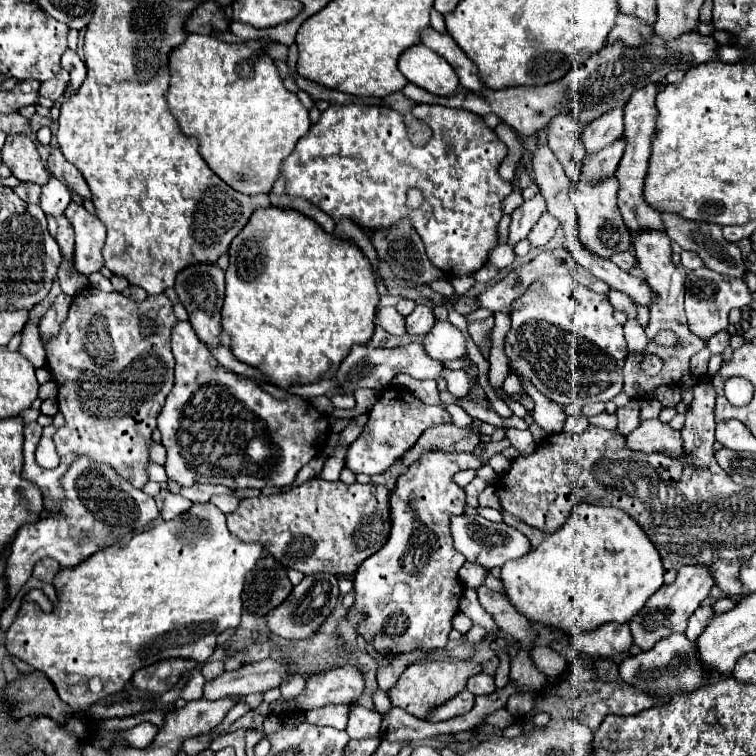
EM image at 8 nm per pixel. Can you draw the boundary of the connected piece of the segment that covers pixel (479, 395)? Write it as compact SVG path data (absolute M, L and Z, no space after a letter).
M475 363L471 364L469 368L465 368L465 370L473 376L473 384L471 385L467 400L459 400L457 403L461 408L474 420L481 420L495 427L509 426L520 430L528 429L528 425L524 419L515 415L503 419L491 408L490 402L485 400L486 395L484 390L479 384L478 368Z

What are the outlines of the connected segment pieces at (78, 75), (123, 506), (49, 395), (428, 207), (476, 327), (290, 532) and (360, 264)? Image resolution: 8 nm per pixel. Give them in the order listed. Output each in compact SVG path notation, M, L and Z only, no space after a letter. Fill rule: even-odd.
M67 50L65 54L63 54L63 58L61 58L61 66L71 74L71 84L69 84L69 90L63 94L63 102L65 100L69 100L77 90L79 90L79 86L83 84L83 80L85 80L85 64L83 64L83 60L77 56L77 52L75 50Z
M79 458L75 464L71 464L63 476L63 488L67 488L67 498L63 500L59 518L41 518L33 524L23 524L15 536L15 542L11 544L5 578L11 578L11 586L15 586L15 590L25 586L35 562L53 558L61 564L61 568L73 568L97 550L113 546L127 534L139 532L159 516L153 496L131 486L109 466L87 462L87 458Z
M53 380L41 384L41 388L39 388L39 398L41 398L41 400L55 400L55 398L57 398L57 384L55 384Z
M331 104L321 112L319 122L311 126L309 134L299 140L293 154L283 160L281 174L285 176L285 194L313 202L335 222L347 218L367 230L393 228L407 218L419 232L427 258L435 266L449 276L471 276L487 264L489 252L499 244L497 226L503 216L501 202L513 188L511 182L503 180L497 172L501 160L507 156L507 146L491 128L485 126L483 118L473 112L437 104L417 104L411 112L433 130L433 136L425 146L415 146L407 138L403 116L387 106ZM445 144L453 144L455 150L445 154ZM413 186L417 186L425 196L417 210L409 210L405 206L405 194Z
M491 315L482 321L469 322L467 327L469 334L477 345L479 351L486 359L488 359L490 351L486 347L486 342L488 333L494 327L494 316Z
M311 478L307 482L303 482L301 486L295 486L291 492L287 494L271 494L271 496L257 496L257 498L245 498L241 500L241 506L233 512L233 514L227 514L227 526L229 530L241 538L243 542L261 542L265 546L265 550L275 556L285 568L293 568L293 570L299 570L303 574L315 574L315 572L327 572L327 574L341 574L341 576L353 576L355 570L359 568L359 564L363 560L367 560L371 554L375 554L379 548L385 546L387 538L389 538L389 532L391 532L391 506L389 506L389 500L391 500L391 490L387 490L385 486L381 484L343 484L343 482L327 482L323 478Z
M269 206L267 210L255 210L255 214L247 222L245 230L241 230L235 236L235 240L231 242L229 256L231 256L231 262L227 268L227 290L225 290L225 302L221 308L221 328L223 328L223 332L227 332L231 336L233 356L251 368L257 368L273 386L289 390L297 384L313 384L323 378L331 378L331 376L335 376L335 372L339 370L339 364L343 362L343 358L349 354L349 350L355 344L367 344L373 338L373 330L375 330L373 320L375 320L375 312L377 312L379 292L377 292L375 274L373 274L369 260L363 256L363 252L355 244L351 244L347 240L335 240L335 236L327 234L321 226L317 226L313 220L305 218L303 214L299 214L295 210L281 210L275 206Z

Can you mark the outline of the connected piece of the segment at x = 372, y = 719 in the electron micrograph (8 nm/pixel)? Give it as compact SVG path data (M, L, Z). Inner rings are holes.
M355 706L349 714L349 724L345 728L345 732L355 738L373 738L377 736L381 730L381 714L377 710L367 710L363 706Z

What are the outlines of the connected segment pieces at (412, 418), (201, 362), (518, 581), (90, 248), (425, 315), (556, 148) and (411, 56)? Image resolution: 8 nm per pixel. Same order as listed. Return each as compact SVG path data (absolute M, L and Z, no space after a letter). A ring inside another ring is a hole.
M387 386L375 406L369 412L369 422L365 424L363 432L359 438L349 446L347 450L347 460L345 466L353 474L385 474L401 456L415 446L423 430L435 426L435 424L445 424L451 422L451 414L443 404L429 406L415 398L411 392L397 388L397 386Z
M177 322L171 336L171 348L175 356L175 386L167 396L161 414L157 416L161 444L167 450L167 476L181 486L197 484L197 476L233 476L235 488L261 490L265 486L291 484L297 478L297 472L319 452L325 434L329 432L329 420L309 400L299 396L289 400L275 400L253 380L243 380L227 372L211 356L207 346L199 342L189 322Z
M579 502L567 522L535 550L507 562L501 580L521 614L574 636L607 622L629 622L663 586L663 566L659 552L629 514Z
M71 202L71 206L67 206L65 216L69 218L69 222L75 228L75 252L73 252L75 268L85 276L99 272L103 268L101 250L105 244L103 222L75 202Z
M417 304L415 310L405 318L405 322L407 322L407 334L423 336L433 328L435 316L433 316L431 308L427 308L425 304Z
M559 114L547 126L547 146L553 150L557 160L563 164L569 180L579 178L583 162L583 146L579 146L579 122L571 114Z
M425 44L403 52L403 58L399 58L399 70L409 82L425 88L435 96L451 96L459 86L459 78L453 66L449 66L443 56Z

